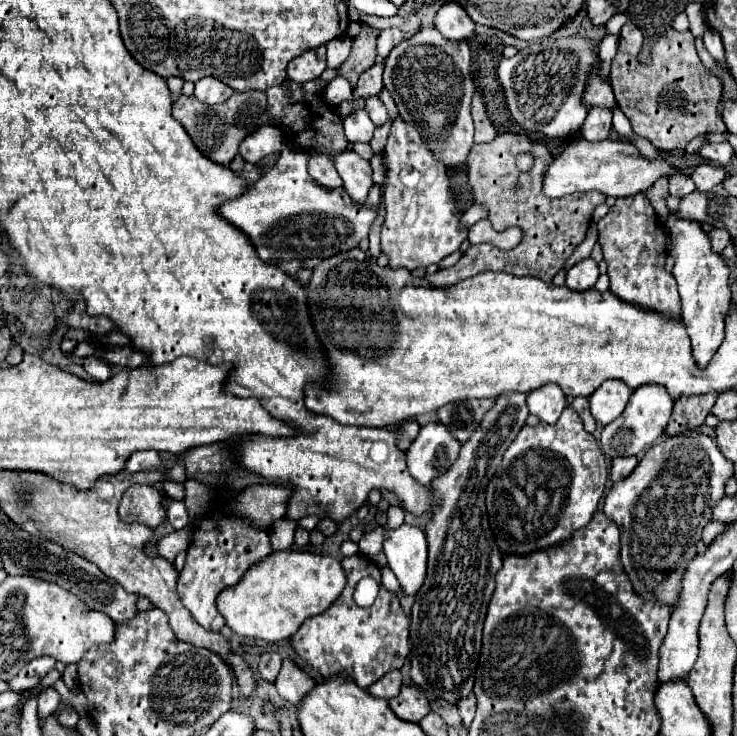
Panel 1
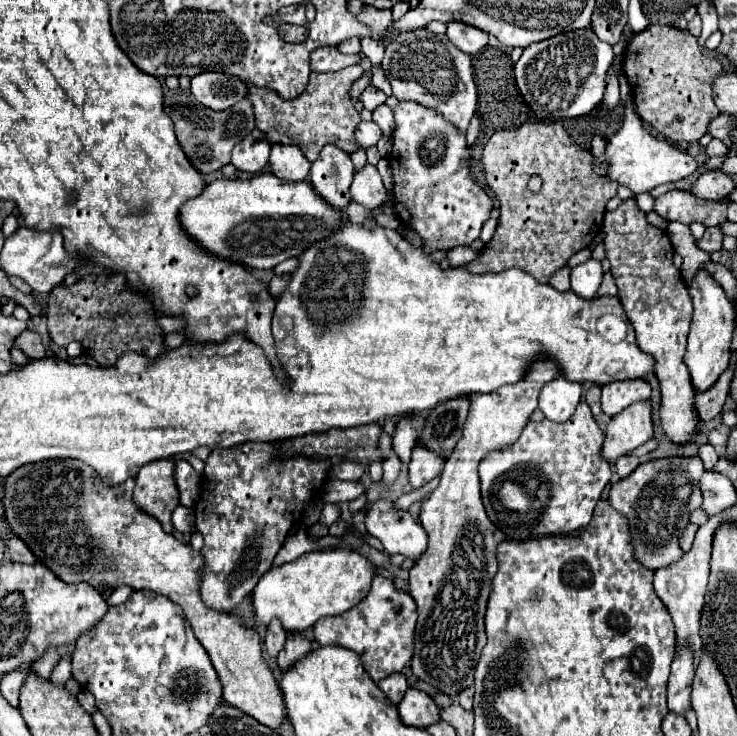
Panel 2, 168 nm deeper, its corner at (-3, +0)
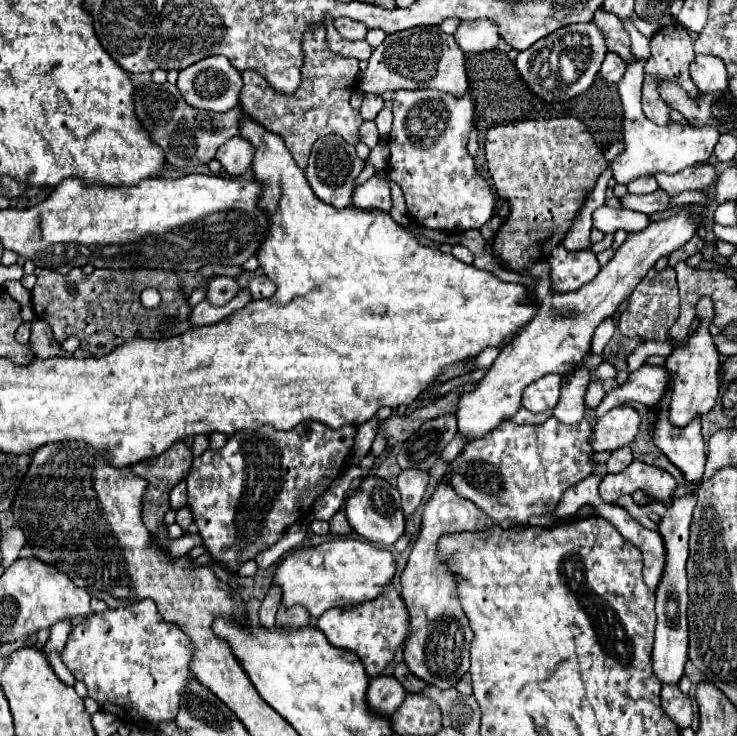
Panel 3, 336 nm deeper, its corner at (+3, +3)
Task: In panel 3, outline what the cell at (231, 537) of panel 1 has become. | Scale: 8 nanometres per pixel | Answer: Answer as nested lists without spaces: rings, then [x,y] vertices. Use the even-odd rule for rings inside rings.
[[[304,421],[304,425],[296,425],[288,431],[274,431],[274,429],[268,429],[268,427],[264,427],[264,429],[246,429],[244,433],[234,433],[232,437],[228,437],[228,441],[222,449],[210,449],[208,447],[200,457],[194,459],[192,469],[186,477],[186,483],[188,483],[188,509],[194,517],[194,523],[198,525],[198,531],[204,539],[204,545],[208,547],[208,553],[214,555],[218,561],[222,561],[226,567],[238,569],[238,565],[242,565],[248,559],[254,559],[256,553],[260,553],[266,547],[274,545],[286,533],[286,529],[302,517],[302,505],[300,503],[308,503],[308,509],[310,509],[314,499],[320,497],[320,493],[324,493],[332,485],[332,481],[340,475],[340,469],[346,465],[350,449],[354,445],[354,437],[356,437],[356,427],[354,425],[344,425],[340,429],[328,429],[326,425],[320,425],[318,421]]]

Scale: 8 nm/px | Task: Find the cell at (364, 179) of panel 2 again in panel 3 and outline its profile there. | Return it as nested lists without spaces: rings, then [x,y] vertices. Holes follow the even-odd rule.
[[[372,177],[366,183],[358,185],[354,191],[354,207],[388,213],[392,209],[392,195],[388,181],[382,177]]]

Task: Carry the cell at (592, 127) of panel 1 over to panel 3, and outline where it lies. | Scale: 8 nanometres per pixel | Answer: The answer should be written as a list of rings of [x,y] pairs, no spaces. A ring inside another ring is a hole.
[[[608,53],[606,59],[604,59],[604,63],[602,63],[600,75],[602,75],[606,81],[616,83],[616,81],[622,79],[624,71],[626,71],[626,63],[624,63],[616,53]]]

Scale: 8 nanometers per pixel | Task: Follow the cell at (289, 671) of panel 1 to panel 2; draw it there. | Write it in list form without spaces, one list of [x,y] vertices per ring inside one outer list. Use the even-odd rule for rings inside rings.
[[[300,634],[288,636],[284,650],[282,650],[282,652],[278,654],[278,658],[276,658],[276,660],[278,660],[278,668],[280,668],[282,672],[286,672],[286,670],[292,668],[298,660],[306,658],[306,654],[310,654],[310,650],[312,650],[312,642],[304,640]]]

